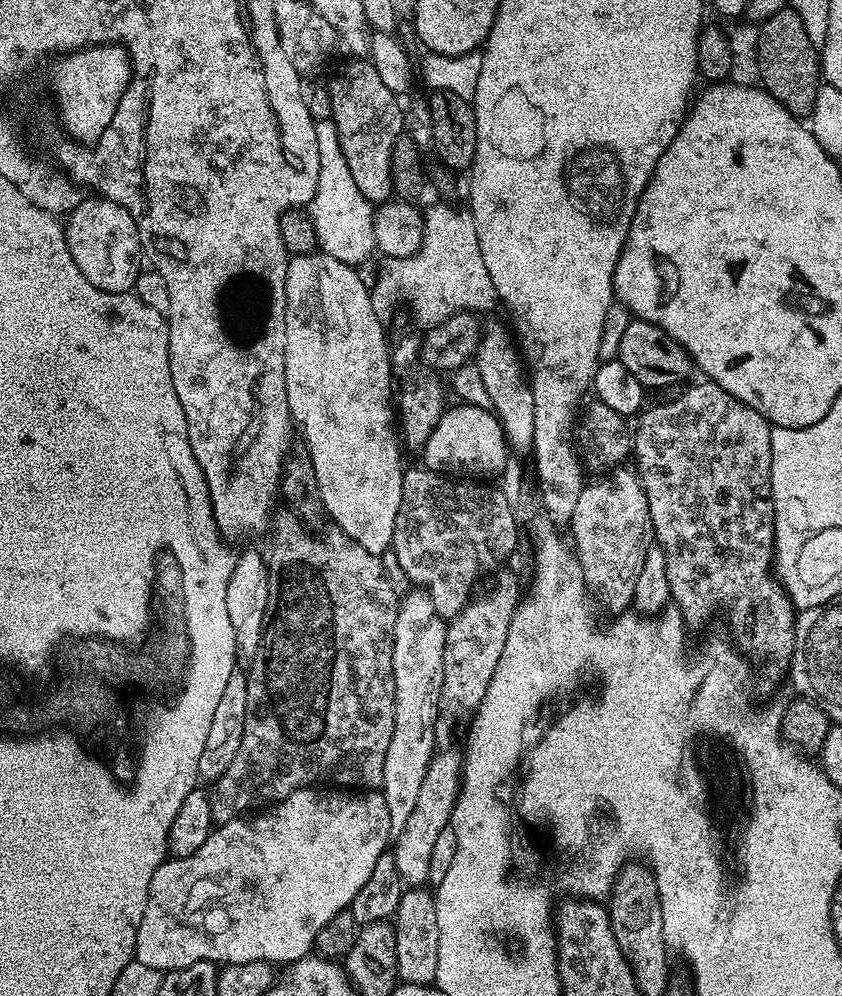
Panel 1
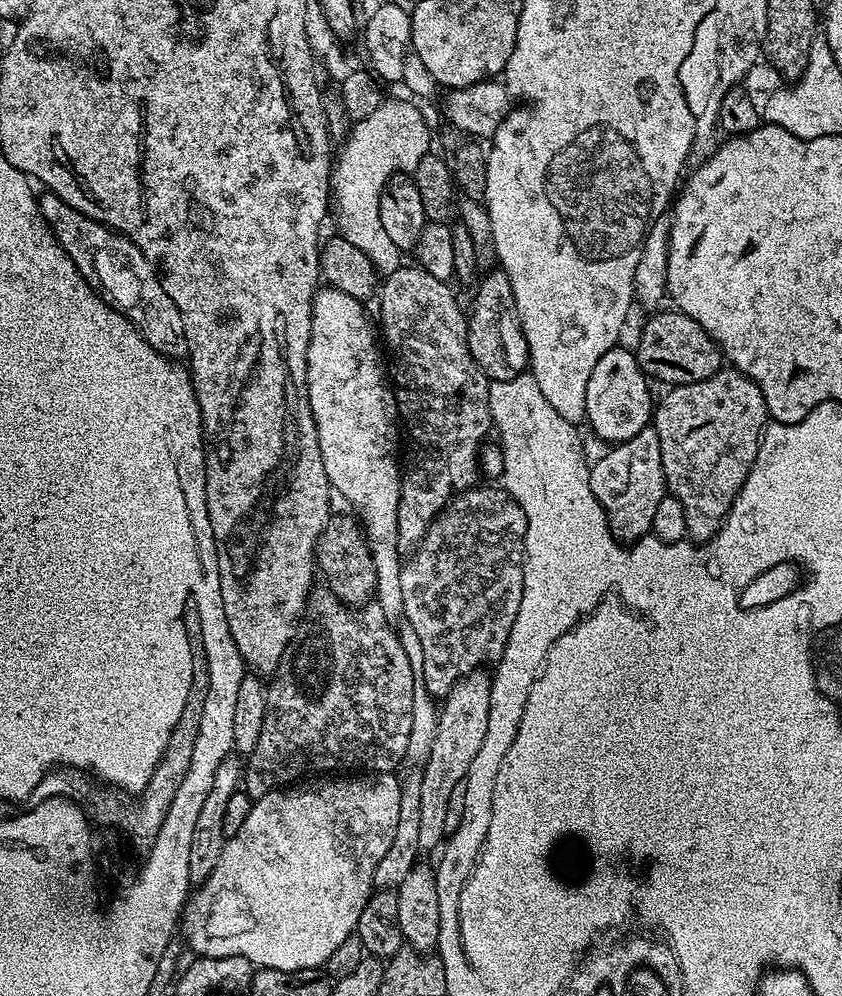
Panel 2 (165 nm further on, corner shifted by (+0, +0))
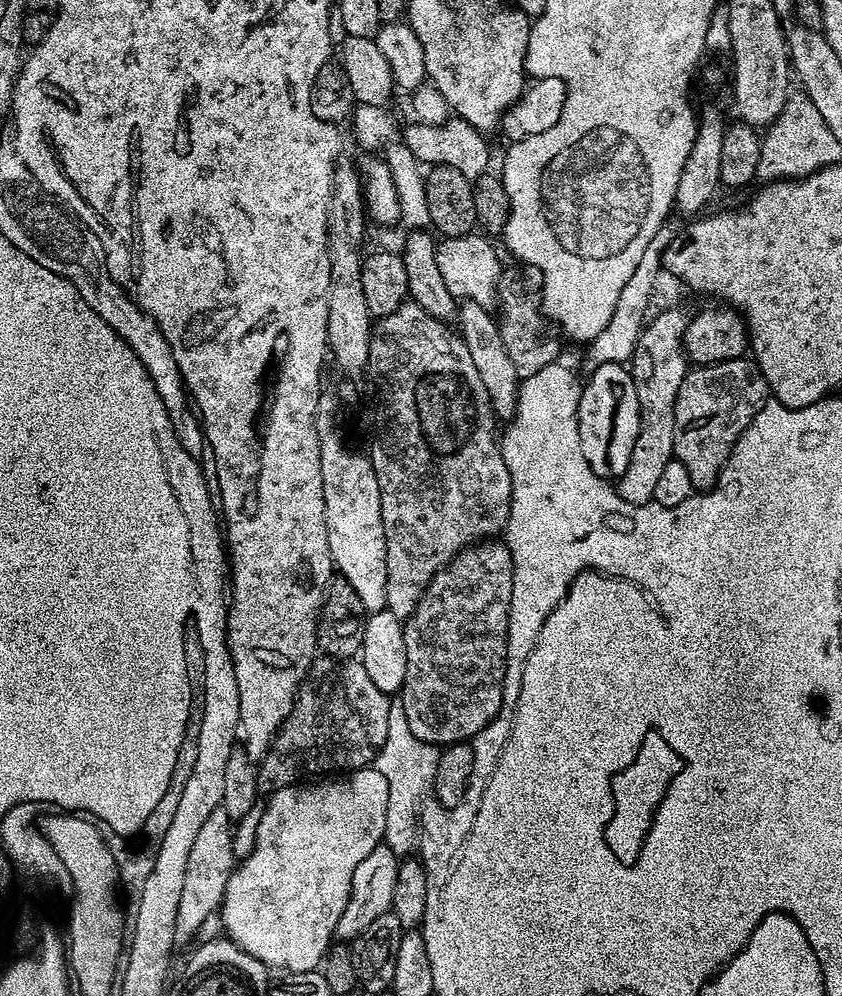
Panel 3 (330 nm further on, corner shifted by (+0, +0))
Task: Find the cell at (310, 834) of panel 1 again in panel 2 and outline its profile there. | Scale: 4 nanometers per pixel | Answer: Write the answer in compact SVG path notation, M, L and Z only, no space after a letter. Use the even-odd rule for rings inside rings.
M373 772L371 774L340 774L335 778L316 778L313 784L300 782L295 786L281 786L275 792L255 797L252 809L238 830L236 836L225 839L224 850L218 858L217 865L203 884L191 893L190 899L182 913L182 932L188 935L186 944L197 957L206 956L245 956L257 969L273 968L280 971L296 971L307 973L307 968L327 965L330 954L346 942L346 938L356 931L356 923L366 906L368 897L374 891L372 879L374 870L378 870L378 862L386 850L390 850L390 842L394 842L394 834L398 834L398 802L402 780L396 772Z

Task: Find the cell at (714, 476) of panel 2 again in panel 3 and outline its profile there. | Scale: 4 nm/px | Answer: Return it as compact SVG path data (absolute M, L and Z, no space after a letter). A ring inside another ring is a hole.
M748 358L727 360L717 364L701 364L689 370L686 378L682 378L682 387L678 389L678 398L674 402L674 450L672 454L675 459L682 462L682 466L686 466L693 489L707 490L716 487L720 472L730 458L733 446L750 426L753 418L764 409L769 399L768 383L764 375L760 373L760 366Z

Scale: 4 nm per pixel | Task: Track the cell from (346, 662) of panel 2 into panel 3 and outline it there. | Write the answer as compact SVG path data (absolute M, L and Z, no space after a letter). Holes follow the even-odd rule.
M340 663L344 664L330 669L317 684L309 683L300 689L291 716L283 724L282 731L277 735L272 747L268 749L268 755L259 763L259 791L261 793L271 794L278 788L295 785L305 779L303 776L307 772L312 775L309 777L320 778L325 774L335 773L332 772L335 768L344 768L340 770L367 768L375 761L390 730L390 710L394 706L393 701L388 701L391 700L389 693L378 690L378 686L374 686L374 681L364 669L363 663Z

